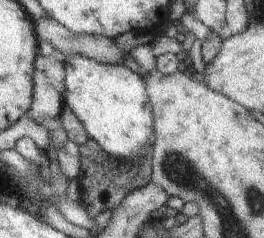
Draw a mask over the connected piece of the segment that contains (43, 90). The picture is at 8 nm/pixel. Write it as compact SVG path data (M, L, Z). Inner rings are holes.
M35 70L33 75L34 101L29 117L47 124L48 118L60 116L64 106L62 94L50 83L42 70Z

